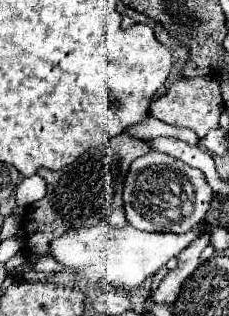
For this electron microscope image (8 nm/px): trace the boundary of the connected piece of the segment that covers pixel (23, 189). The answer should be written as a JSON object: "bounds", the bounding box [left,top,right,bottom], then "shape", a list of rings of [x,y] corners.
{"bounds":[17,175,45,207],"shape":[[[33,175],[33,177],[25,177],[19,187],[17,187],[17,205],[21,207],[27,207],[29,203],[33,203],[35,199],[41,199],[45,195],[45,181],[39,177],[39,175]]]}

